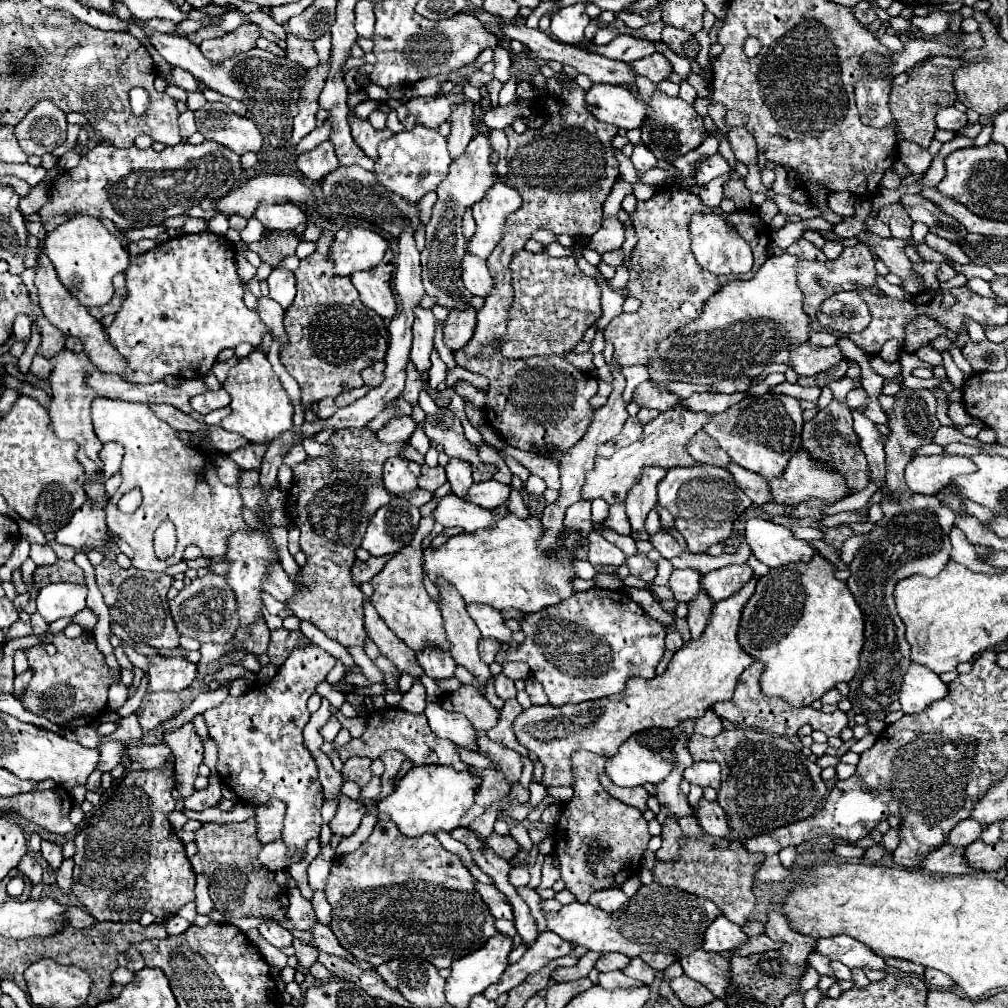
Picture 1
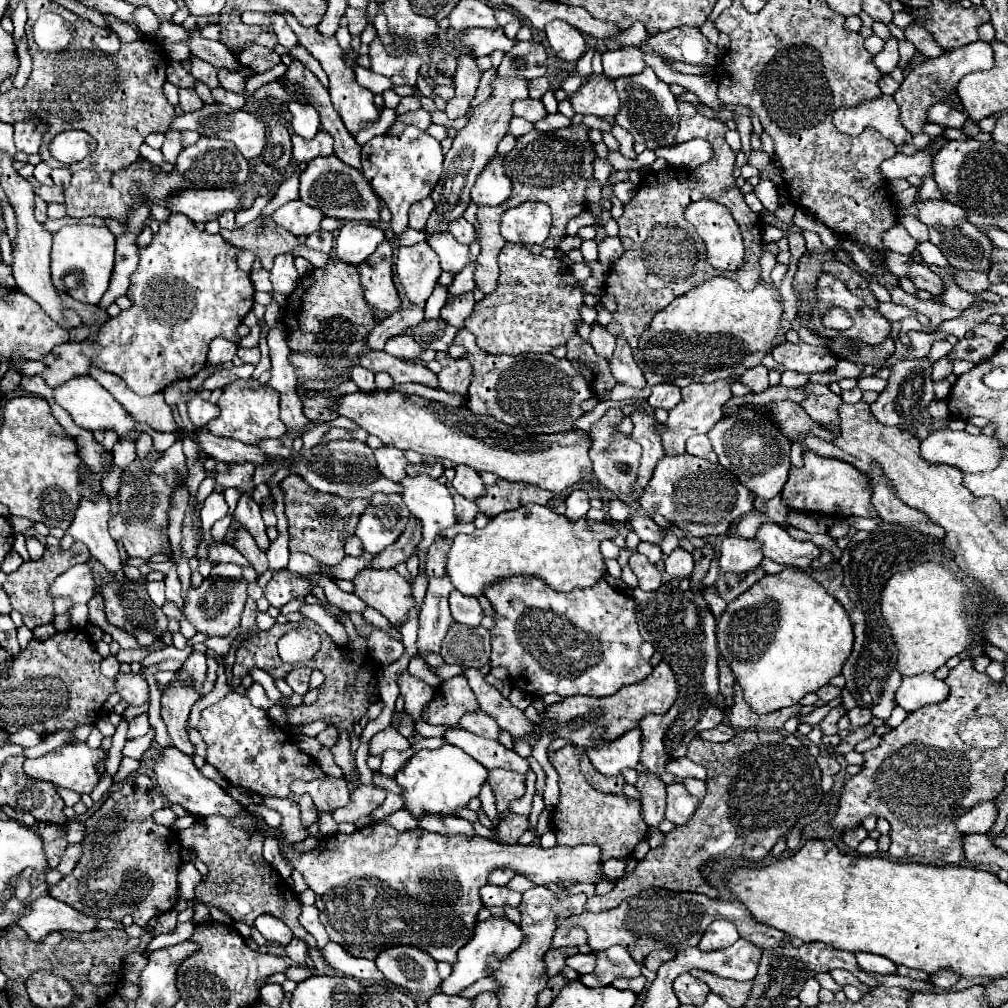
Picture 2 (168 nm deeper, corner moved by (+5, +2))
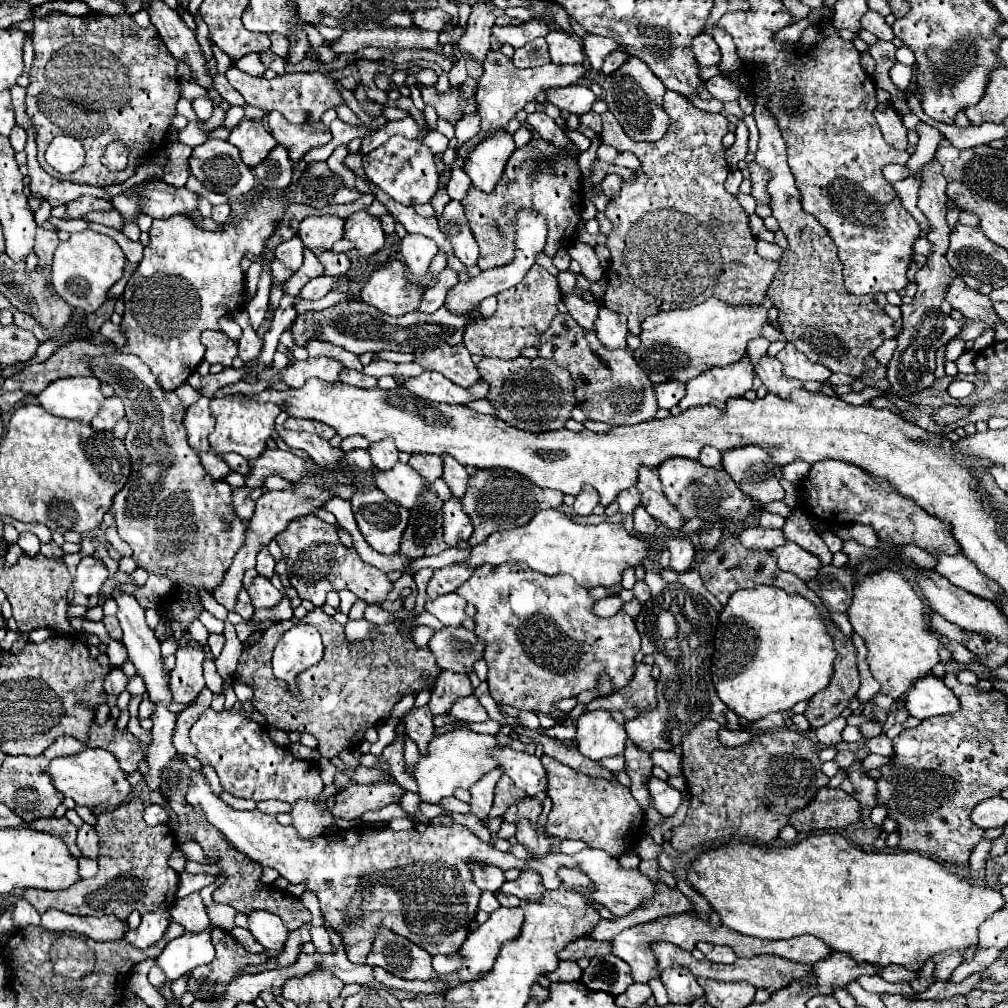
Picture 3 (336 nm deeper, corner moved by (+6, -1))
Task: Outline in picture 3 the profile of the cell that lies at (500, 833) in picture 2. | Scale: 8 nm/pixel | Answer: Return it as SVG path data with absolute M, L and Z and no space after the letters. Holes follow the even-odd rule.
M524 797L524 799L516 801L502 817L504 817L504 821L510 821L510 823L520 821L522 817L526 817L530 821L538 821L540 813L542 813L542 803L534 797Z

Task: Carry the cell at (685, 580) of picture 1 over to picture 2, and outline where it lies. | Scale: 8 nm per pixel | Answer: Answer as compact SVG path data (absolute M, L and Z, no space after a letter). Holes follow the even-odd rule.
M675 548L665 558L665 572L671 578L677 578L677 580L691 578L691 572L693 572L693 556L689 552L685 552L683 548Z

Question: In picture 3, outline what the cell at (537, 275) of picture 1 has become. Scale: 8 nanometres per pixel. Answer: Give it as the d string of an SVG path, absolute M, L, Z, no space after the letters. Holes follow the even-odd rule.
M534 265L518 285L498 295L498 309L492 317L472 321L466 327L466 333L464 333L466 349L472 355L480 355L480 357L500 357L500 359L518 357L522 347L534 347L538 343L540 333L548 329L550 321L558 313L556 301L560 297L562 295L560 295L558 279L550 275L544 267Z

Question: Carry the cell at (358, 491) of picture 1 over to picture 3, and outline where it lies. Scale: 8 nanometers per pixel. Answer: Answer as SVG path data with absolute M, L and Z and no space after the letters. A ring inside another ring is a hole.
M256 577L252 581L252 585L248 589L248 595L252 599L254 609L258 609L258 607L274 607L282 599L282 593L270 581L260 579L260 577Z

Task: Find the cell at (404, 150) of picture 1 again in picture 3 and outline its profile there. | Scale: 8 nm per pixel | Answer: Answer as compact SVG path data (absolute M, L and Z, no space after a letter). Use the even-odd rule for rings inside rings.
M400 135L390 137L384 145L364 155L364 171L366 171L366 177L376 187L386 191L394 201L402 205L430 203L430 199L436 195L438 171L434 163L434 153L416 139L406 139Z

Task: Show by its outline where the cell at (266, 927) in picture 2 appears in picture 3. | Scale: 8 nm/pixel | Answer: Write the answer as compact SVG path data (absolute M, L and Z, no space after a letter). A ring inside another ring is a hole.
M252 911L248 915L248 931L268 951L282 951L288 937L288 929L282 925L282 919L268 911Z

